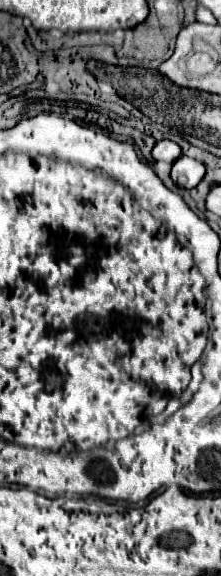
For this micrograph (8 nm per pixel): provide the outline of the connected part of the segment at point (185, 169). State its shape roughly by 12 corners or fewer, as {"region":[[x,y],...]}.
{"region":[[191,157],[173,163],[171,177],[179,187],[193,189],[205,175],[205,165]]}

